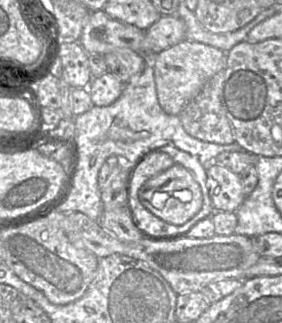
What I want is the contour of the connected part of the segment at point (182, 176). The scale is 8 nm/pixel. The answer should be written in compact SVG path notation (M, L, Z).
M174 164L147 180L139 189L143 206L158 218L174 225L182 225L194 217L202 208L203 193L192 173L180 164Z

